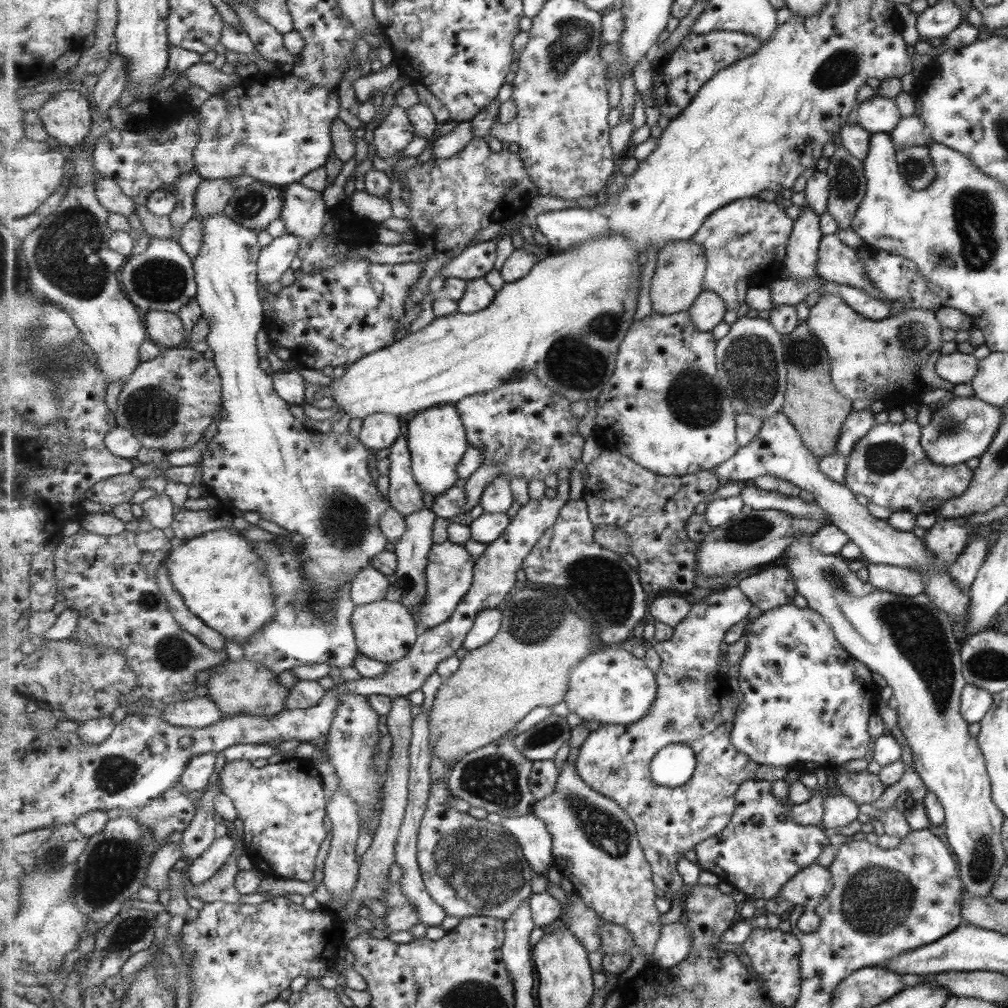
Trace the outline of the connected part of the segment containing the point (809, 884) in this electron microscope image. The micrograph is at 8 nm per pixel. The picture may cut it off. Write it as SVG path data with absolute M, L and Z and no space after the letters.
M816 863L803 868L781 891L781 896L790 901L793 906L802 905L805 914L799 918L797 928L805 934L815 932L819 927L819 917L815 914L815 908L829 895L833 889L831 876L826 868L817 866Z

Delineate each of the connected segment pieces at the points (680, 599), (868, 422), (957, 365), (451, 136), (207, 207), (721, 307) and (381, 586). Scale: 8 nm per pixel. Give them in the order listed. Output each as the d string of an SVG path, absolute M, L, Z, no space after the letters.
M675 592L655 596L648 611L659 622L671 626L673 629L683 622L689 614L693 604L685 600L684 595Z
M865 408L857 412L851 411L848 418L844 420L843 428L840 432L840 438L837 443L837 450L835 453L847 456L853 451L857 442L870 430L875 424L873 422L874 413Z
M959 351L948 355L939 355L935 363L935 373L939 378L952 385L966 384L977 373L978 359L971 354L963 354Z
M472 121L458 123L448 135L436 136L431 141L432 158L451 158L459 154L475 137Z
M203 179L195 195L194 218L203 222L208 216L224 212L236 190L227 179Z
M704 290L688 311L697 328L712 332L718 324L723 322L728 309L728 304L718 292Z
M371 566L361 571L352 582L352 599L356 606L380 601L388 595L392 584L385 573Z

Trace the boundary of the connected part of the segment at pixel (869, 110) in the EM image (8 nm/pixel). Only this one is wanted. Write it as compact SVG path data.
M873 96L857 104L853 111L857 125L868 133L890 133L901 118L894 99Z

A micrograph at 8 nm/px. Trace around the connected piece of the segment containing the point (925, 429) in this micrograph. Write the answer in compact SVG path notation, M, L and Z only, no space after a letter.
M976 397L945 399L938 406L931 406L930 411L931 420L920 428L920 444L933 464L945 467L984 455L1004 419L1003 407L987 405Z

